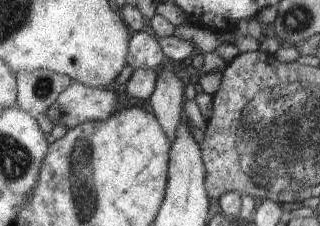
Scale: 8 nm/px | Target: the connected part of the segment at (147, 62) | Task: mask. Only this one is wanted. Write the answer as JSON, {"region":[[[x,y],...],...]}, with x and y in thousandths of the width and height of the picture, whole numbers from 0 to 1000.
{"region":[[[450,133],[425,137],[397,195],[394,288],[416,305],[494,305],[509,230],[500,199]]]}

